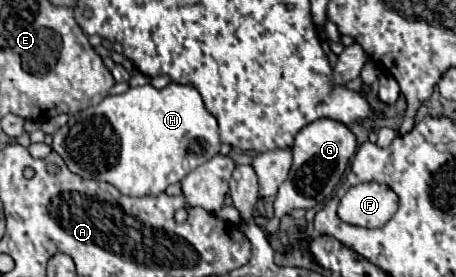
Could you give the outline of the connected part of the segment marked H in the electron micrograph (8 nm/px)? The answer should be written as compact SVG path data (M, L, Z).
M170 82L162 90L154 88L152 84L144 84L130 88L128 92L118 96L106 96L100 104L90 106L76 116L70 116L68 124L54 134L52 150L56 150L66 166L82 178L110 182L126 196L148 196L162 194L170 184L184 180L184 176L192 172L192 168L216 156L220 152L220 138L218 122L206 110L200 92L192 86Z

